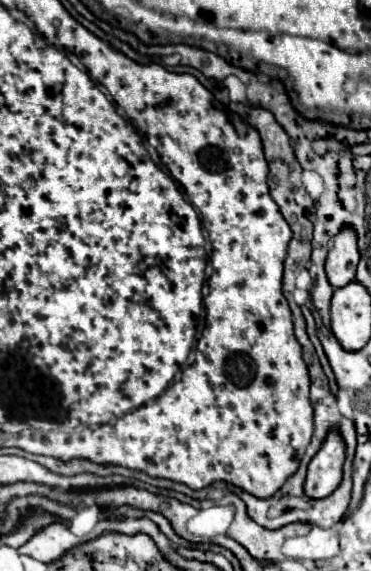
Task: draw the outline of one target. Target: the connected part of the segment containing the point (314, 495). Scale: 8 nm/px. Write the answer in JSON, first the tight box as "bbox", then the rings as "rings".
{"bbox":[305,435,345,499],"rings":[[[329,435],[325,439],[321,451],[311,459],[305,479],[305,495],[309,499],[323,499],[337,489],[343,475],[343,461],[345,461],[345,443],[337,439],[337,435]]]}

